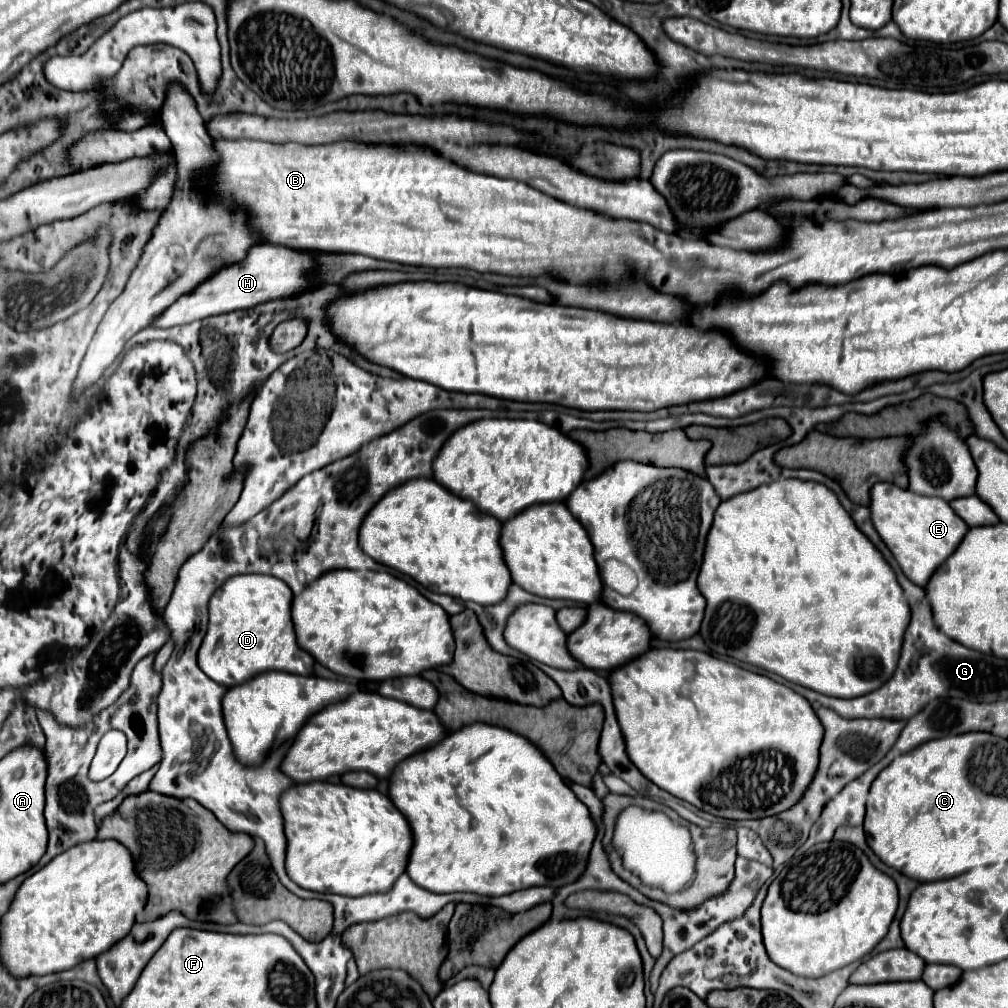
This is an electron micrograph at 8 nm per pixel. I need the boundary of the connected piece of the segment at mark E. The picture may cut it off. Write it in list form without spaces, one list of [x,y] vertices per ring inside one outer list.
[[[877,483],[871,489],[871,517],[881,539],[887,543],[909,581],[919,587],[929,583],[935,569],[945,563],[963,541],[969,525],[953,513],[951,505],[941,497],[927,497],[899,489],[893,483]]]

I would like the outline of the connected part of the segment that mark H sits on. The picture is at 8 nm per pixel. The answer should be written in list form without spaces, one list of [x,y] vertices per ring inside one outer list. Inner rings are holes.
[[[265,243],[253,245],[247,251],[247,257],[243,261],[225,265],[223,269],[213,273],[209,281],[203,281],[203,285],[197,285],[193,293],[179,297],[169,309],[165,309],[159,317],[155,317],[151,327],[171,329],[179,325],[189,325],[193,321],[199,321],[211,315],[229,313],[235,309],[249,309],[271,299],[293,297],[295,293],[301,293],[303,289],[317,283],[311,277],[311,271],[313,271],[313,261],[307,251],[297,251],[297,249],[279,247],[279,245],[265,245]]]

